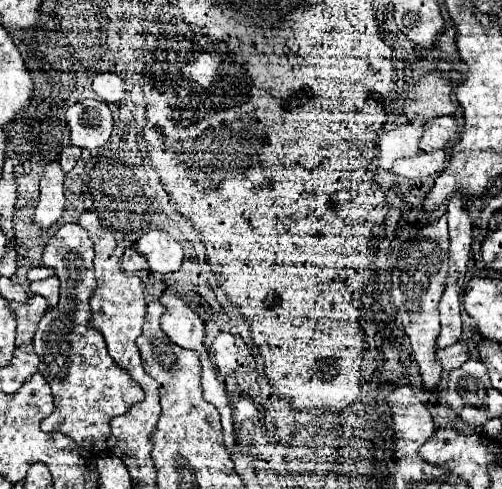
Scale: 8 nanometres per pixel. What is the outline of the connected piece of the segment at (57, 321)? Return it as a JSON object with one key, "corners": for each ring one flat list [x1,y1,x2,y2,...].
{"corners":[[63,224,43,250,43,266,55,270,55,276,61,280,61,294,59,294,59,304,55,308,49,308,45,316,39,320,33,338,35,352,39,356,39,372,45,376,47,384,51,386,53,400,55,400,55,412,53,416,41,422,41,428,45,432,61,432,73,438,83,448,99,454,107,450,107,438,111,436,111,420,115,416,125,414,131,406,141,402,143,390,131,380,127,372,115,366,115,362,107,354,103,336,97,330,89,328,89,316,91,316,89,298,93,296,95,276,93,276,93,242,89,240,85,228,81,228,79,224]]}

